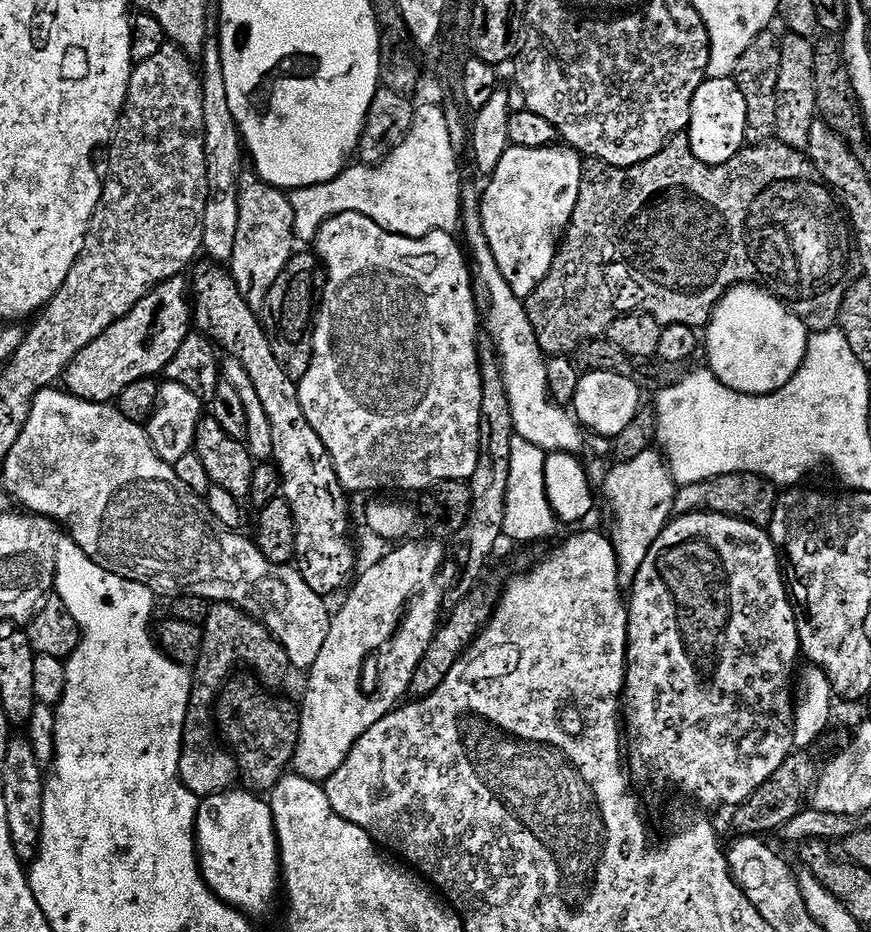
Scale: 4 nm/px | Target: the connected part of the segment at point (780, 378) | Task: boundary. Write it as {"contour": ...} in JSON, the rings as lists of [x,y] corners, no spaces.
{"contour":[[[755,284],[730,289],[714,310],[707,332],[707,367],[730,390],[747,396],[768,396],[785,388],[804,364],[810,335],[785,301]]]}

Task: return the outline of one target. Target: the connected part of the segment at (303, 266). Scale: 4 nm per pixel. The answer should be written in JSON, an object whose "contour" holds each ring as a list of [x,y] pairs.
{"contour":[[[297,251],[286,270],[278,274],[278,282],[274,282],[268,295],[266,331],[272,337],[272,352],[278,362],[282,362],[282,370],[286,370],[286,374],[290,374],[290,378],[297,382],[306,374],[306,370],[310,370],[316,317],[320,314],[320,302],[324,299],[326,285],[328,273],[315,251]]]}

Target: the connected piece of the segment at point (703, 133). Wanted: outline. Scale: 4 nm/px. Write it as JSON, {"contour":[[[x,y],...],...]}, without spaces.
{"contour":[[[705,79],[704,84],[698,86],[698,94],[694,94],[694,102],[690,106],[686,135],[698,162],[725,164],[740,153],[748,139],[748,107],[735,79]]]}

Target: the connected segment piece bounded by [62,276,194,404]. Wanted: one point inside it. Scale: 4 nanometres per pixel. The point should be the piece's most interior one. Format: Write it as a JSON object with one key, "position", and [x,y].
{"position":[138,347]}

